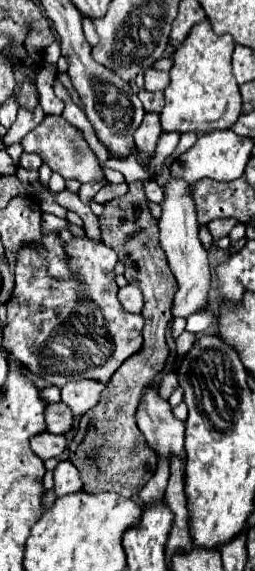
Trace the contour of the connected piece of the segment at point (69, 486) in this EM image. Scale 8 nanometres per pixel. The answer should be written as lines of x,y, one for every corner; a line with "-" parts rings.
59,461
59,465
53,471
53,479
55,479
55,493
59,497
69,495
69,493
77,493
83,487
79,471
69,461

